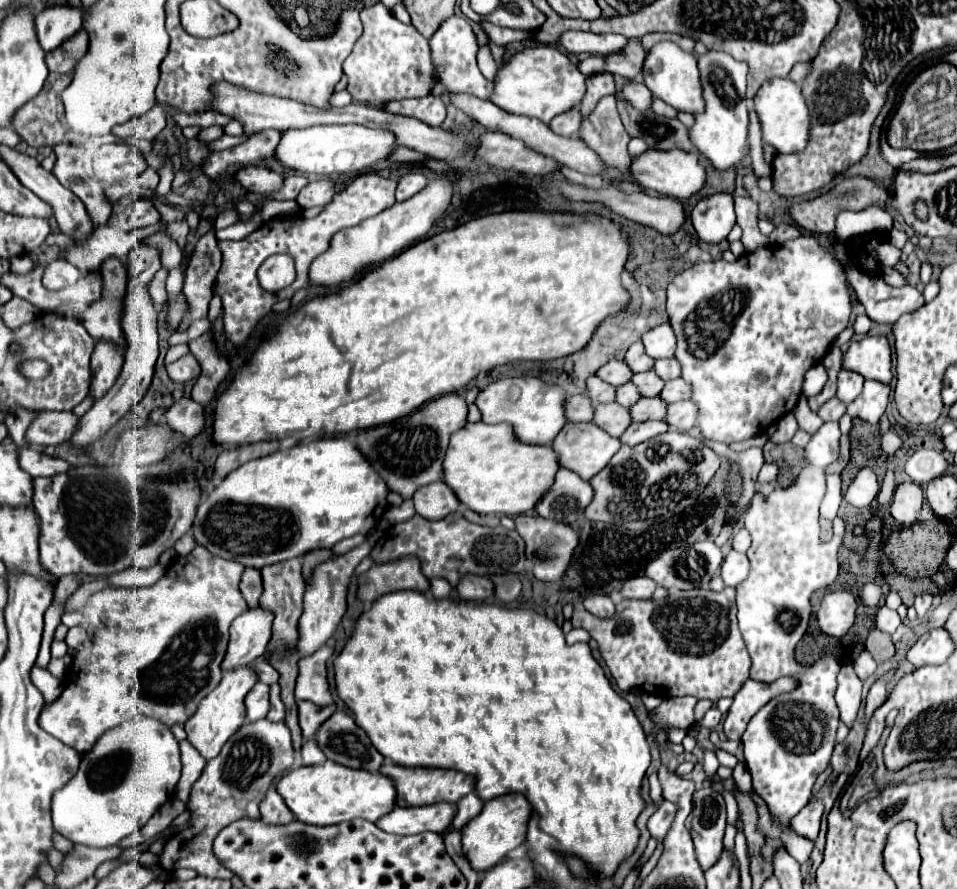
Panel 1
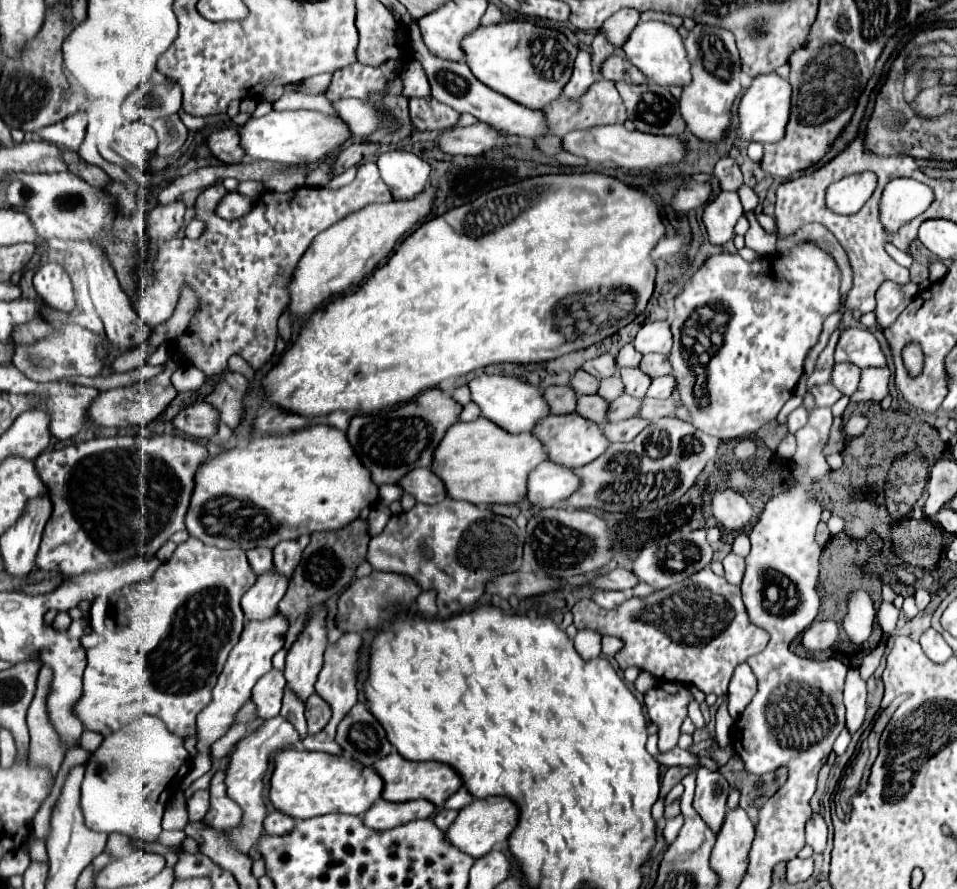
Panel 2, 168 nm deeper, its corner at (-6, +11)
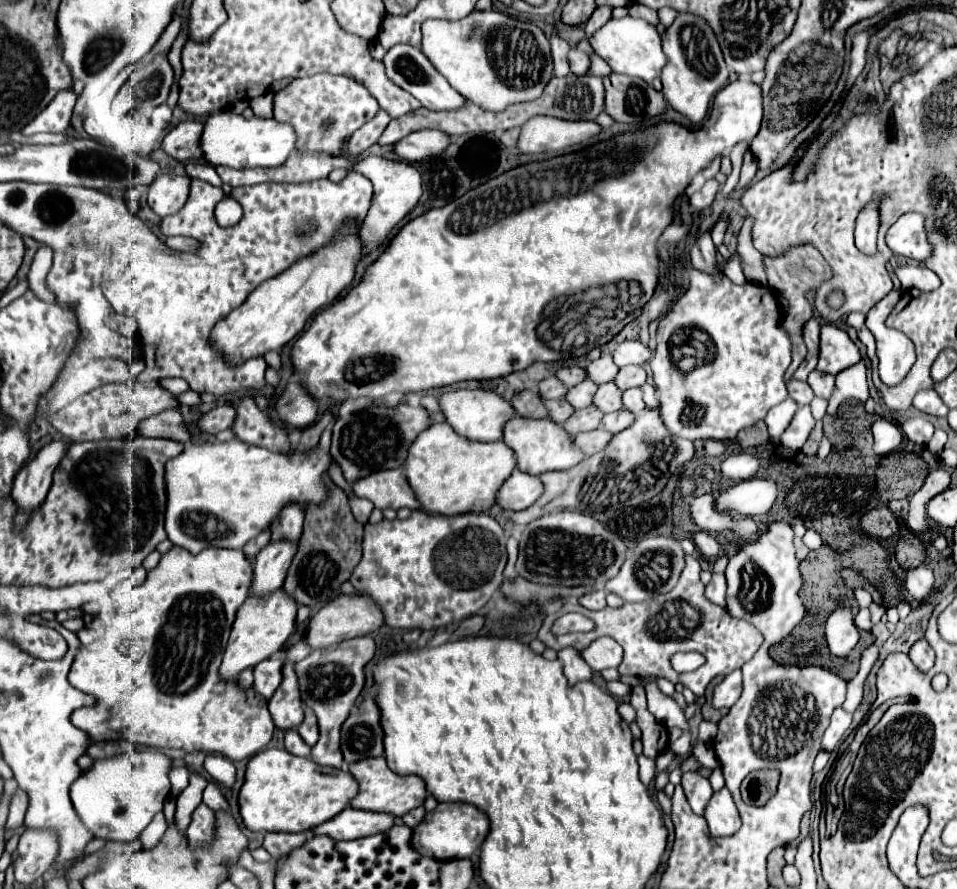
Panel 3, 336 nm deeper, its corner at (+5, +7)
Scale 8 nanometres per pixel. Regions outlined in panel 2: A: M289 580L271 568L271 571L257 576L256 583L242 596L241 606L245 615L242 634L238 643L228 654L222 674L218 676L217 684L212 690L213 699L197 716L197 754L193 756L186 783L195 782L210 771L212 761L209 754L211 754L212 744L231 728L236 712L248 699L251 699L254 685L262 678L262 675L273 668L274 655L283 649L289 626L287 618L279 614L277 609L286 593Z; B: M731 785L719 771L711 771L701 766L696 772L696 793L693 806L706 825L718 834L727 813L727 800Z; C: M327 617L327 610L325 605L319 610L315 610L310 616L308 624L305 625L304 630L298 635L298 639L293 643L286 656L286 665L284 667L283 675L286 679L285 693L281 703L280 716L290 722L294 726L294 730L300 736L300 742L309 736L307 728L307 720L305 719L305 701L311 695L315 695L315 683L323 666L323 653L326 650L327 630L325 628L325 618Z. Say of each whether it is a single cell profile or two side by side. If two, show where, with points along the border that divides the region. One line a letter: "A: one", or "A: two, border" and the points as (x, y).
A: two, border (276, 612), (260, 620), (245, 620)
B: one
C: two, border (285, 688), (287, 687), (304, 704)

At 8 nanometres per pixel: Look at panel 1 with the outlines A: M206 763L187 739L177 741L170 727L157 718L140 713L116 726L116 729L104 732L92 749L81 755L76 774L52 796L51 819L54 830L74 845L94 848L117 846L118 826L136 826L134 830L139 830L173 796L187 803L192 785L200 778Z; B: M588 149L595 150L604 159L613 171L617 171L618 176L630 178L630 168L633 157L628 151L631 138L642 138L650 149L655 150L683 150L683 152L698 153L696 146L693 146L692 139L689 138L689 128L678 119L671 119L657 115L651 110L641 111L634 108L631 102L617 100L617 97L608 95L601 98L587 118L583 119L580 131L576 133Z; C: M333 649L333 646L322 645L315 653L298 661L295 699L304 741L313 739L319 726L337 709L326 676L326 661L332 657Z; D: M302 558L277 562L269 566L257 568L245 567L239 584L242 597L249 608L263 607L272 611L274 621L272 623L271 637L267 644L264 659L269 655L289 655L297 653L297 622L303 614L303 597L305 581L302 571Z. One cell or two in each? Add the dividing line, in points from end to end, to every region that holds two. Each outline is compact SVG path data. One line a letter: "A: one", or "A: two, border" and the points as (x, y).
A: two, border (179, 741), (178, 746), (182, 767), (180, 776), (174, 785), (174, 795)
B: two, border (617, 100), (616, 109), (621, 119), (621, 124), (631, 137)
C: two, border (297, 701), (299, 699), (309, 700), (319, 705), (333, 703)
D: two, border (261, 570), (262, 591), (258, 598), (259, 606)

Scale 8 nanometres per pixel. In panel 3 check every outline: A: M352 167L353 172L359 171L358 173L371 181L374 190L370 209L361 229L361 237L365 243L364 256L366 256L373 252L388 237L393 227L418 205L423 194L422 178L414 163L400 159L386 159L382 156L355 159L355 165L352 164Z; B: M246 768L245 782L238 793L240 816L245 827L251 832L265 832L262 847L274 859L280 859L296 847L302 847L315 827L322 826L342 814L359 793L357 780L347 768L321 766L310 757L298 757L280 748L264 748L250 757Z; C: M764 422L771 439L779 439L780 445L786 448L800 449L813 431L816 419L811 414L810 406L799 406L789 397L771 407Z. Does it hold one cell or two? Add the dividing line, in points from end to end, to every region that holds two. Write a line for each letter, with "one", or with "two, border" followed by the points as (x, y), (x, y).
A: one
B: two, border (265, 832), (304, 832), (307, 835)
C: two, border (800, 406), (794, 412), (790, 423), (779, 439)

